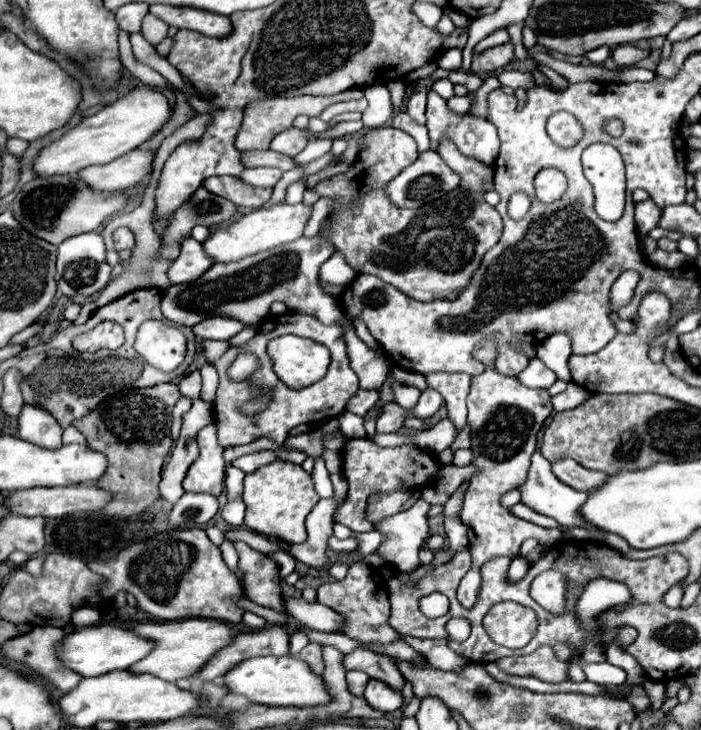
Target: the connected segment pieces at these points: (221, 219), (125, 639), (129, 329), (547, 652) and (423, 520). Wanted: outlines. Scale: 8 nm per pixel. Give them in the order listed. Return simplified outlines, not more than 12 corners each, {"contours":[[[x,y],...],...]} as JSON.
{"contours":[[[199,188],[165,226],[161,256],[175,260],[179,240],[197,224],[231,222],[237,206]],[[115,624],[75,628],[57,644],[81,676],[127,670],[151,640]],[[157,288],[135,290],[99,308],[95,322],[123,326],[125,342],[115,356],[139,358],[133,350],[141,322],[165,320]],[[549,646],[529,656],[495,662],[513,676],[543,682],[567,680],[567,662],[555,658]],[[429,502],[379,522],[379,554],[399,572],[419,566]]]}

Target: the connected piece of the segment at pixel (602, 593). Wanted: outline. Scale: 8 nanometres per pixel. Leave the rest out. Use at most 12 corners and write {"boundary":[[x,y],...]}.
{"boundary":[[589,582],[577,602],[581,626],[593,634],[593,616],[629,602],[625,584]]}

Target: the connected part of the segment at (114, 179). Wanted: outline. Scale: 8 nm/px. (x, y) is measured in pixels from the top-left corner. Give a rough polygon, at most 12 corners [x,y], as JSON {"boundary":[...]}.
{"boundary":[[131,150],[77,172],[95,192],[125,190],[151,172],[153,152]]}

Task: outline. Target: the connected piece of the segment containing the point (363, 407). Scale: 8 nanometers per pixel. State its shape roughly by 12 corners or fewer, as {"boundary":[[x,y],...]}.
{"boundary":[[359,388],[347,402],[347,410],[365,416],[377,404],[377,390]]}

